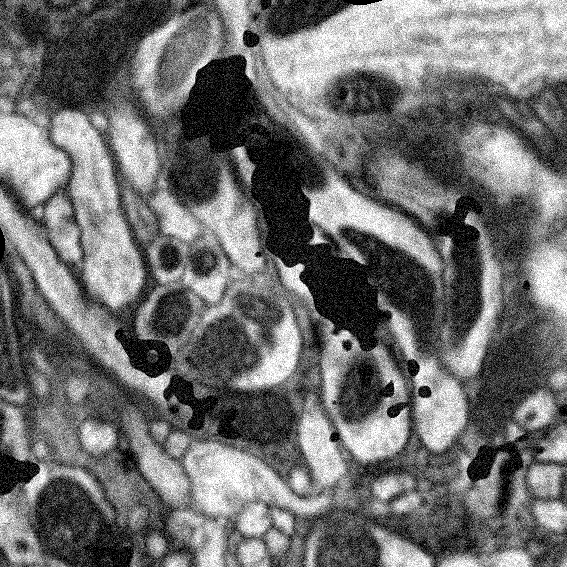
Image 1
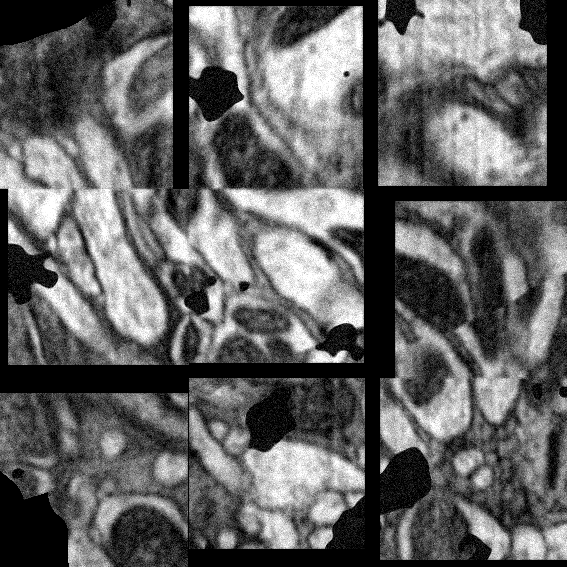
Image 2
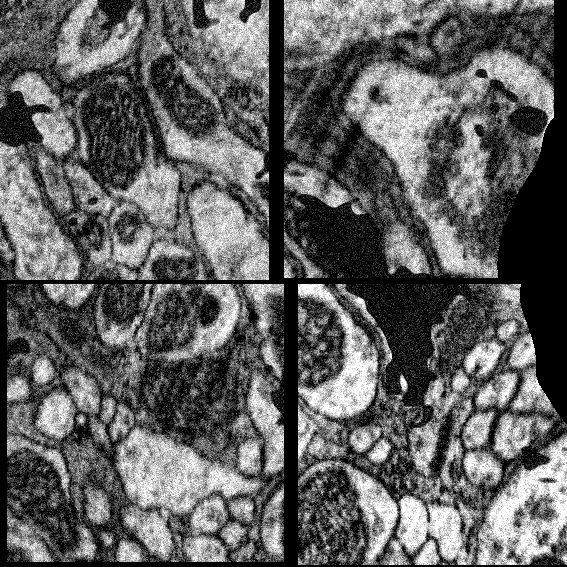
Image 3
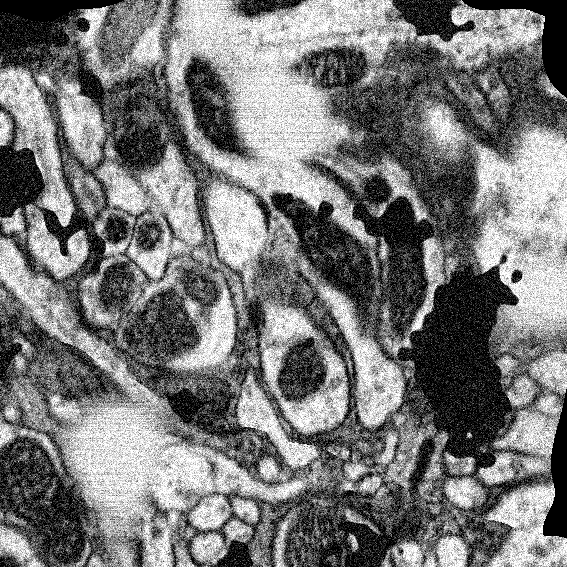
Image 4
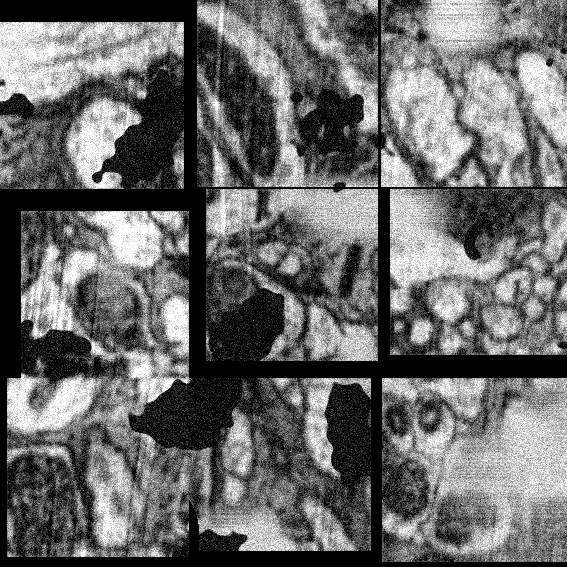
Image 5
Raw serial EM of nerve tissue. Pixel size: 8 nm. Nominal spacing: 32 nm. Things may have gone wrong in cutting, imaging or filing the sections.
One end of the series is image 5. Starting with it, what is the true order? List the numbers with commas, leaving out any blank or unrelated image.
5, 3, 2, 1, 4

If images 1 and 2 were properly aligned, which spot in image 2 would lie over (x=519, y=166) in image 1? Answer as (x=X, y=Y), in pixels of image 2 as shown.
(x=491, y=144)

